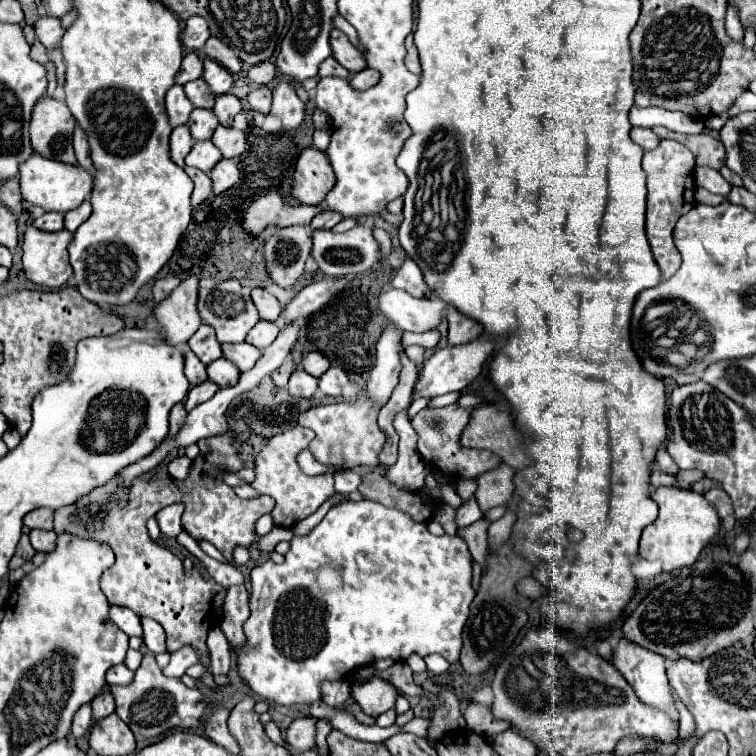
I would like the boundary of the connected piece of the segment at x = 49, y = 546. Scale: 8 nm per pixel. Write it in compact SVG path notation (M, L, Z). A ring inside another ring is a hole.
M33 529L29 533L31 537L31 545L35 551L45 551L51 553L57 545L57 533L55 531L41 531L41 529Z

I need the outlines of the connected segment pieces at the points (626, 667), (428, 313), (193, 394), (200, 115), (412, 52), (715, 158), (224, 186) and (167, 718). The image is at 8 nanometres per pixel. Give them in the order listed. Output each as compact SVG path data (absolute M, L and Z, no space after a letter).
M621 639L615 653L613 653L613 665L619 669L619 673L633 687L633 691L637 693L641 703L645 703L649 707L655 707L655 709L667 713L671 719L679 721L679 711L675 707L673 689L671 689L667 673L665 673L665 659L661 655L657 655L653 651L643 651L643 647L635 647L635 645L627 643L627 639Z
M385 287L379 293L379 311L401 331L435 329L443 317L445 303L441 299L415 299L401 289Z
M205 381L205 383L201 383L201 385L195 385L195 387L189 391L189 395L187 395L185 411L191 411L195 405L199 405L199 403L203 403L203 401L209 401L209 399L215 395L217 389L219 389L219 385L211 383L211 381Z
M193 109L191 115L189 115L187 125L191 129L191 135L197 141L203 141L203 139L211 139L211 135L213 135L215 127L219 125L219 121L215 119L211 109Z
M409 33L409 35L407 35L407 39L405 39L405 47L407 47L407 57L405 57L405 65L407 65L407 69L409 69L411 73L419 75L419 73L421 73L421 67L419 67L419 57L417 57L417 49L415 49L415 45L413 45L413 33Z
M653 127L653 131L661 139L673 139L673 141L679 141L685 147L689 147L691 153L695 155L697 165L707 165L707 167L717 169L717 171L725 165L725 147L723 147L723 143L717 141L715 137L707 135L707 133L683 135L683 133L673 133L665 127Z
M223 159L223 161L219 161L219 163L213 167L213 171L209 173L209 177L211 177L211 181L213 181L213 193L219 195L219 193L227 191L229 187L233 187L233 185L239 181L241 173L239 173L239 169L237 169L235 159Z
M151 653L143 655L141 667L135 671L135 681L127 687L111 687L117 715L131 727L135 735L153 739L169 729L197 729L211 701L199 691L183 685L181 679L165 677Z

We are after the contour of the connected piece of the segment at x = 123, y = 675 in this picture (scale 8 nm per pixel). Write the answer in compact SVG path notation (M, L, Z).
M117 665L117 667L111 667L107 671L107 683L109 685L127 685L131 681L133 681L133 673L125 665Z

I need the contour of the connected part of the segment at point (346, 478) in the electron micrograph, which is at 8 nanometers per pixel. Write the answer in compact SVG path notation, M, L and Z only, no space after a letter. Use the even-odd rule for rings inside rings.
M351 470L337 472L334 477L335 490L340 493L351 493L358 489L358 474Z

